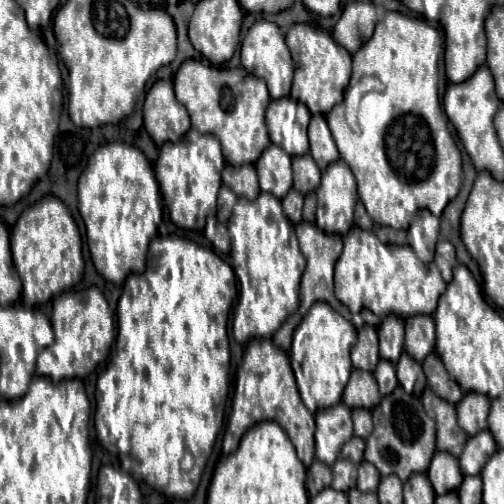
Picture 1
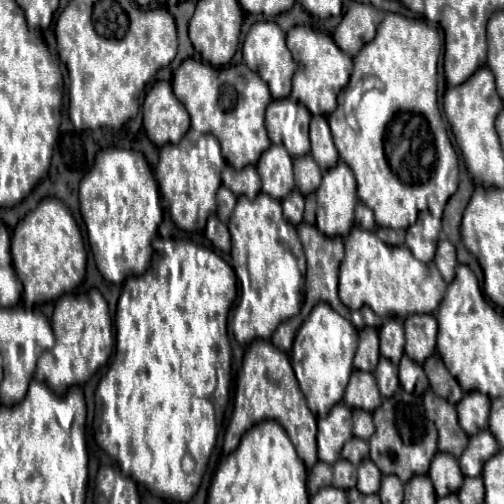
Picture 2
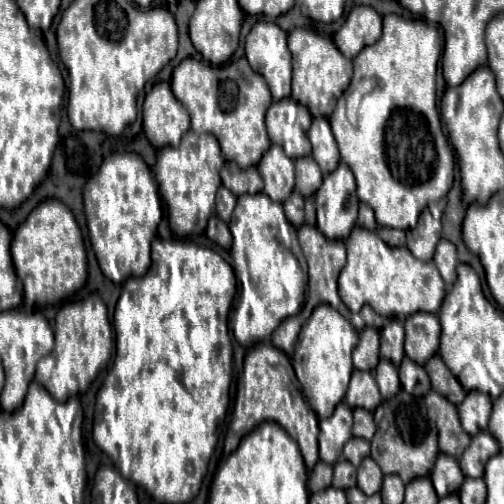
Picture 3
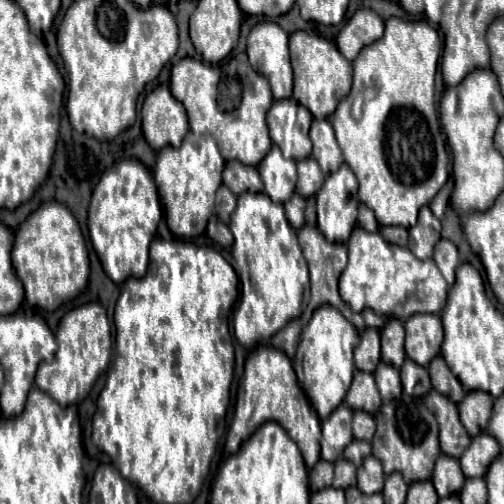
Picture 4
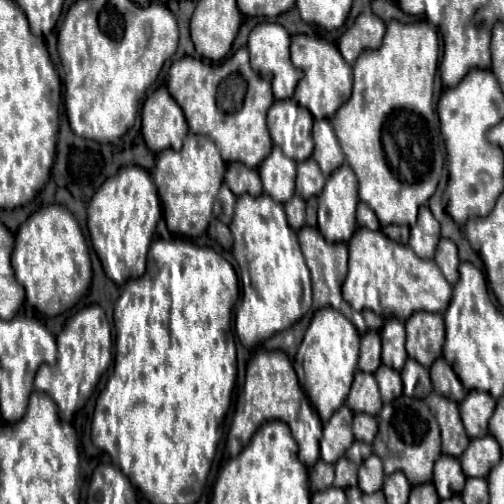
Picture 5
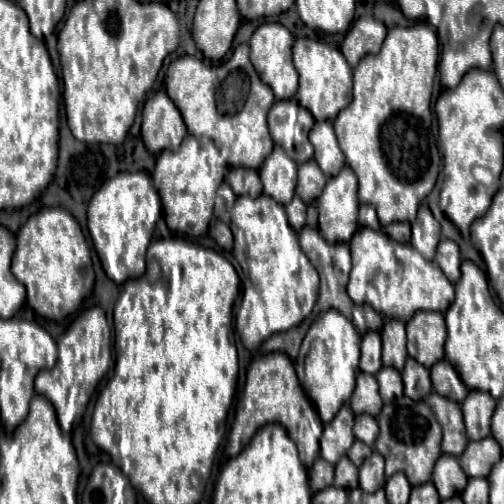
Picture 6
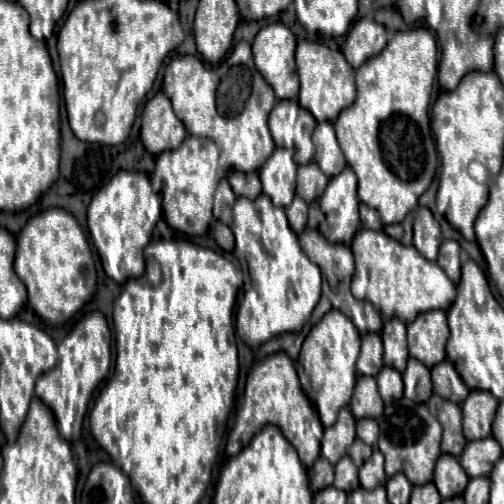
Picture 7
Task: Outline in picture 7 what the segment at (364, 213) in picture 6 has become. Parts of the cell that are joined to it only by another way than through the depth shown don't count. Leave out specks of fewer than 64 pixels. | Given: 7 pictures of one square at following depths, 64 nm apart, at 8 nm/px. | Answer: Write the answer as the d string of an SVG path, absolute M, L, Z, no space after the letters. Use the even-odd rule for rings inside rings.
M360 204L360 220L364 228L372 228L372 230L382 230L382 222L380 216L374 208L368 208L366 204Z

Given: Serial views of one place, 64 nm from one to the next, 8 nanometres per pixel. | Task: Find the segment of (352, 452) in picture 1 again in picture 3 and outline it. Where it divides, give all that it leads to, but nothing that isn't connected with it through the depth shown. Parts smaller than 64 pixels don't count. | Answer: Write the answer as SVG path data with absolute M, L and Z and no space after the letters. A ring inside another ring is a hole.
M352 438L346 446L344 446L344 458L348 462L352 462L354 466L358 466L368 454L370 454L370 442L368 440L360 440L360 438Z

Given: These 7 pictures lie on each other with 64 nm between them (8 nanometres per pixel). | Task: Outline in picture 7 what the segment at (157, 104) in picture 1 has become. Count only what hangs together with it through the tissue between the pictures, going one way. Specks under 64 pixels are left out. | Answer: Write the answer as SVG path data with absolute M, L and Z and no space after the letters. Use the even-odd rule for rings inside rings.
M158 92L142 110L142 144L150 154L160 154L168 148L178 148L186 138L186 128L172 110L170 100Z

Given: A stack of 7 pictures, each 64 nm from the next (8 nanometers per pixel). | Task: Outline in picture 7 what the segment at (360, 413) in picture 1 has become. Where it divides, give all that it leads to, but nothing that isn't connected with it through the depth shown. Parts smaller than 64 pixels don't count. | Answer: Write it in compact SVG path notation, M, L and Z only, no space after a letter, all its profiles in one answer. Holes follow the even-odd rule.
M360 418L356 420L356 436L366 442L366 444L376 444L376 436L378 436L378 424L374 418Z

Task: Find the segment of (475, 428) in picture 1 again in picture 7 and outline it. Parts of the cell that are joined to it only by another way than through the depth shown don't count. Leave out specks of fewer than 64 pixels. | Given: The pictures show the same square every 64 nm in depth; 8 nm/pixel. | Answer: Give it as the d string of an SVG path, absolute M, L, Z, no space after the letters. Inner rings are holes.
M472 390L468 398L462 402L462 414L464 414L464 436L466 440L480 440L484 436L490 436L492 416L496 414L498 400L490 392Z

